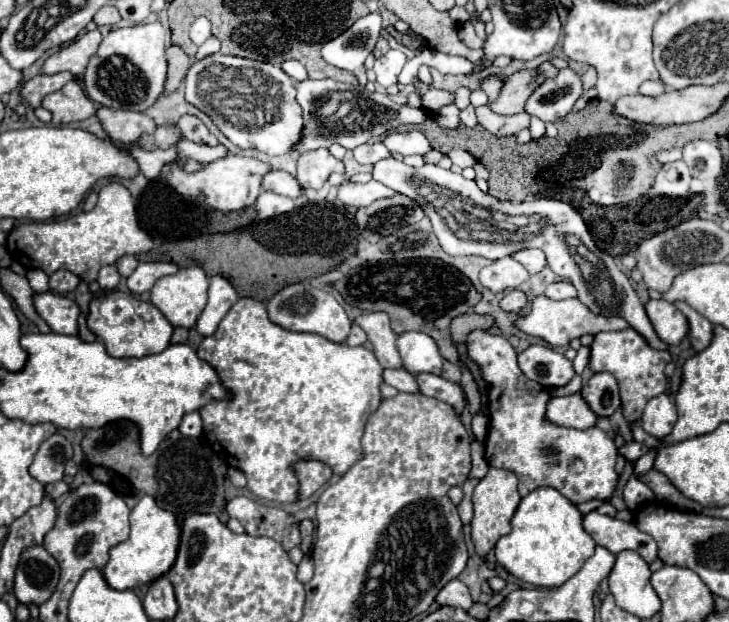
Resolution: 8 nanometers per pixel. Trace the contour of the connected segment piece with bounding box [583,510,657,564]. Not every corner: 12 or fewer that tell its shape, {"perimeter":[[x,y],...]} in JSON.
{"perimeter":[[583,516],[583,528],[613,554],[635,550],[649,564],[655,540],[633,522]]}

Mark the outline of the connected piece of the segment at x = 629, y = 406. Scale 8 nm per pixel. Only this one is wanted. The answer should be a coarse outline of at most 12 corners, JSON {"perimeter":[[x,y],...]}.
{"perimeter":[[637,330],[599,332],[589,368],[611,372],[623,414],[665,392],[671,356]]}

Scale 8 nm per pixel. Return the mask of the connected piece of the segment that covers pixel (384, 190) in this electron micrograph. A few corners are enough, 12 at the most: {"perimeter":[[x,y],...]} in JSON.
{"perimeter":[[381,182],[341,186],[337,200],[347,206],[369,206],[395,196]]}

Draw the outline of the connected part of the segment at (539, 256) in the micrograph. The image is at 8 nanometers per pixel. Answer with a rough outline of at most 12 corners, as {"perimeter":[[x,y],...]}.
{"perimeter":[[525,248],[513,254],[529,274],[547,266],[541,250]]}

